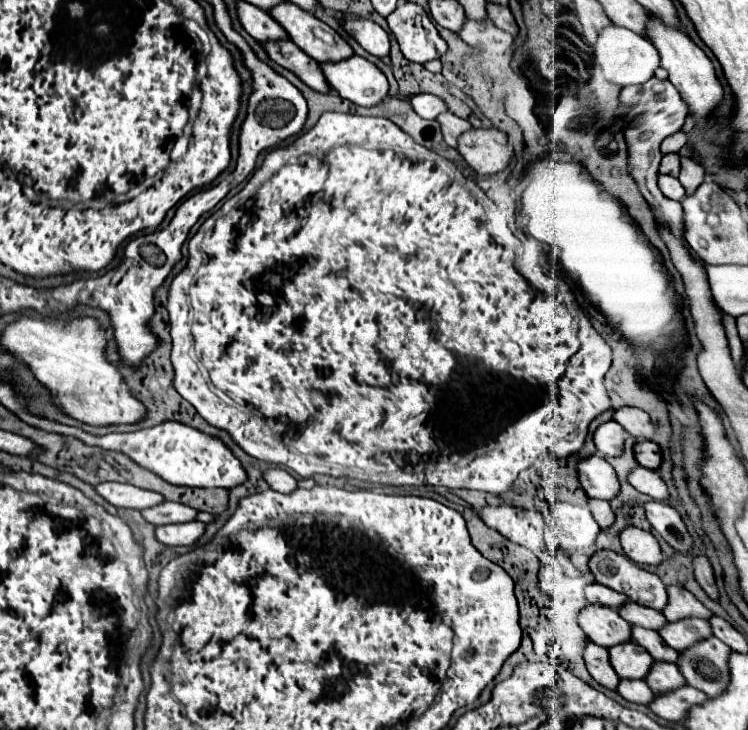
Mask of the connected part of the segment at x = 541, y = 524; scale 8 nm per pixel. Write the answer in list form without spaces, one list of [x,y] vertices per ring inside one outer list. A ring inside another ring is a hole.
[[[510,505],[484,507],[480,511],[482,521],[500,531],[506,539],[512,539],[518,545],[524,545],[532,551],[544,547],[546,519],[538,511],[526,511]]]

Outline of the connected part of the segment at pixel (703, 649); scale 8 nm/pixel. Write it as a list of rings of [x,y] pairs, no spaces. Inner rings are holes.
[[[704,639],[680,653],[678,669],[688,685],[716,697],[728,687],[728,651],[732,649],[720,639]]]

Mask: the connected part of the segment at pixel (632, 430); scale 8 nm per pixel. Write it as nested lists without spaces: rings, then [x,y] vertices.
[[[622,407],[614,413],[614,421],[618,421],[630,435],[634,435],[638,441],[652,441],[656,435],[656,429],[650,421],[650,415],[636,407]]]

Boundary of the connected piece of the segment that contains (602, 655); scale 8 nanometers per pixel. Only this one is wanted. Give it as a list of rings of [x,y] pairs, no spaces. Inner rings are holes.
[[[588,643],[586,651],[584,651],[584,661],[586,667],[590,671],[590,675],[604,687],[608,689],[616,689],[620,683],[620,677],[616,675],[616,671],[612,669],[612,665],[608,663],[608,651],[596,643]]]

